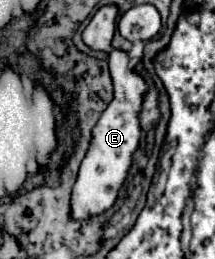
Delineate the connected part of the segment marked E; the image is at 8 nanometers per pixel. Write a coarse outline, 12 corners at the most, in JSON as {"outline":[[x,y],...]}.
{"outline":[[109,51],[115,99],[91,131],[73,219],[115,203],[141,135],[147,85]]}

